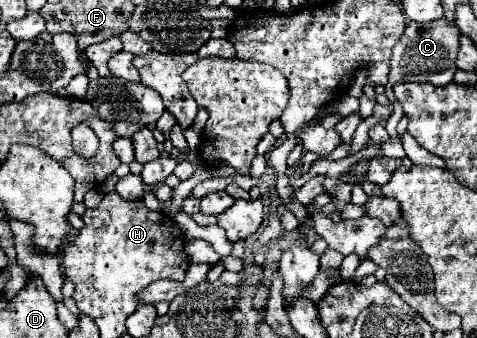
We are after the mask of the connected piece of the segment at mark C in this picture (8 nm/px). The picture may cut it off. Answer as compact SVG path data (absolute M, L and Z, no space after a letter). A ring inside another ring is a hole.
M445 17L431 21L431 23L415 23L411 21L393 47L391 65L389 65L389 83L391 89L397 83L433 83L433 85L447 85L453 79L457 69L457 53L459 53L459 27Z

